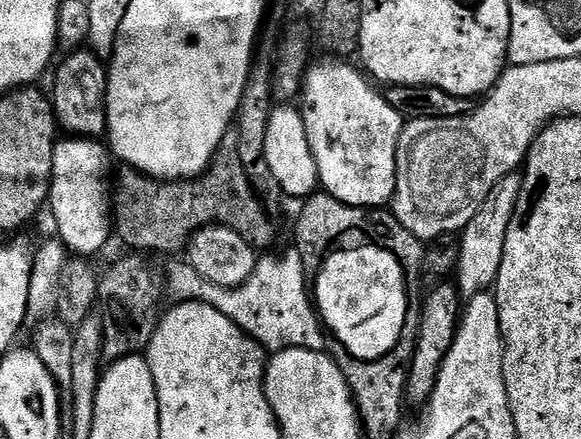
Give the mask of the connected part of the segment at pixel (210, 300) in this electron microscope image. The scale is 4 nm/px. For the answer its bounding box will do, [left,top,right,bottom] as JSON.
[166,248,326,351]

